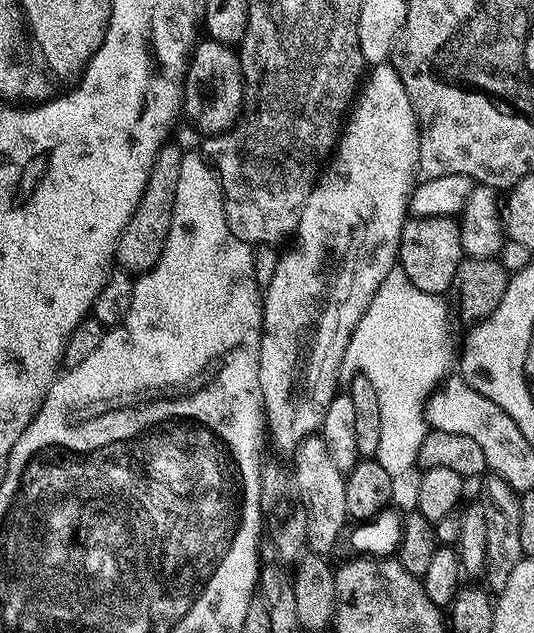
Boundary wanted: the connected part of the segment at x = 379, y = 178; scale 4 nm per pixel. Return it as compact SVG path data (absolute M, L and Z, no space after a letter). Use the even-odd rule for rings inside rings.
M376 64L367 71L366 81L359 87L354 99L354 105L347 115L342 126L342 133L338 138L338 145L331 155L330 161L323 167L322 173L317 177L308 199L300 207L300 219L296 225L294 241L297 246L292 246L288 251L283 251L278 260L278 269L274 271L274 280L263 291L264 300L264 329L260 331L260 391L264 401L264 420L266 434L270 439L270 446L288 456L295 455L297 448L307 438L313 437L319 431L320 425L326 420L326 412L330 408L330 400L338 393L336 381L341 381L340 365L344 359L346 348L352 339L354 328L358 328L358 320L370 308L370 300L374 300L374 292L378 292L378 284L386 280L386 276L397 265L400 253L400 237L406 219L409 217L408 200L412 196L414 175L417 173L418 152L420 151L420 128L416 125L416 113L410 104L410 96L406 96L406 88L400 79L400 73L395 65Z

